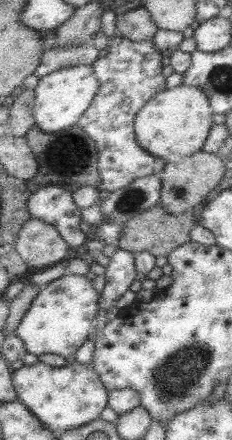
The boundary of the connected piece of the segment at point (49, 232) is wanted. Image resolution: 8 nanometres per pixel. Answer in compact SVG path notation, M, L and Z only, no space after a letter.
M31 218L23 226L16 240L16 250L28 266L37 268L50 267L74 253L74 248L60 234L58 227L37 218Z

